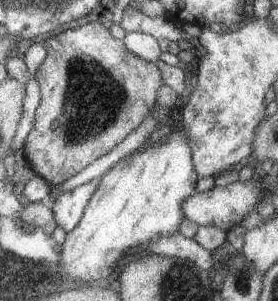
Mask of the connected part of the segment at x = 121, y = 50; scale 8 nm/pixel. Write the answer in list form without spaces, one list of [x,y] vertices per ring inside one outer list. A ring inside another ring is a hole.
[[[90,22],[74,30],[66,30],[46,40],[48,58],[38,66],[36,80],[42,88],[42,104],[36,110],[36,124],[24,146],[24,160],[36,176],[44,178],[52,188],[62,186],[76,174],[84,172],[96,160],[108,156],[120,142],[128,140],[148,114],[158,106],[160,90],[164,84],[162,70],[150,60],[132,54],[124,40],[116,40],[106,26]]]

